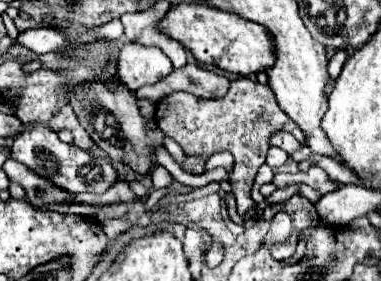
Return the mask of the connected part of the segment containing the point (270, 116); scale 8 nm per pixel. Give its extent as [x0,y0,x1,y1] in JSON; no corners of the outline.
[155,78,305,216]

